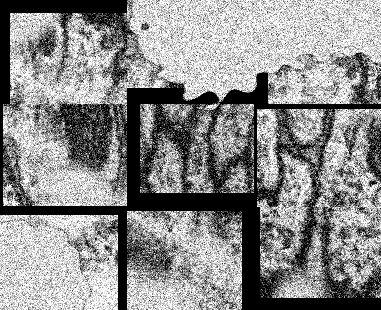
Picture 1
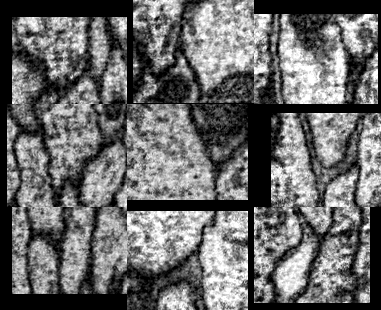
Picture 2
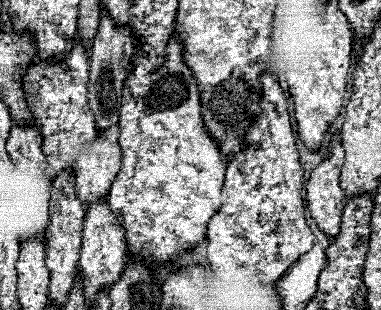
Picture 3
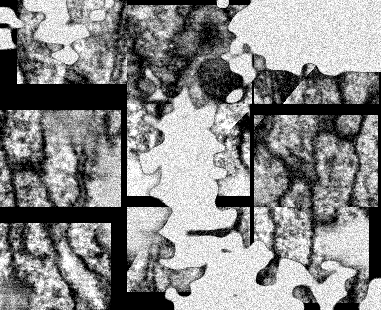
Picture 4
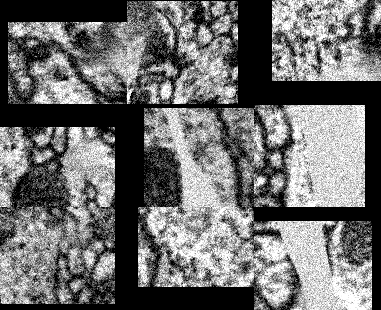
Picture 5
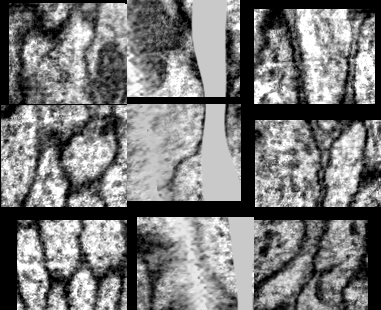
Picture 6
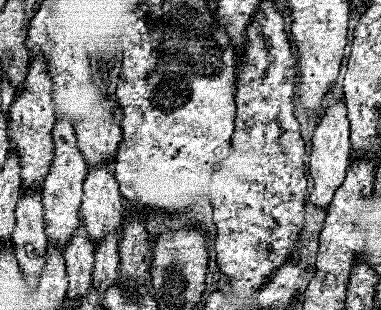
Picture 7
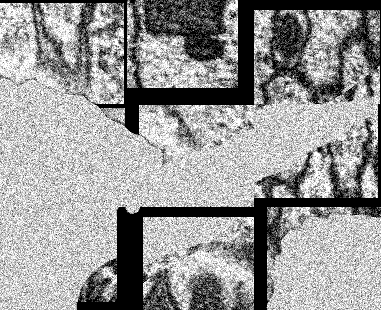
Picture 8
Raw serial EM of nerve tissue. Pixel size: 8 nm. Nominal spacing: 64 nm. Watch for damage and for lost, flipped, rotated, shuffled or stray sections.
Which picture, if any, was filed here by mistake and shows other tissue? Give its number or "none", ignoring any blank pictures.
5

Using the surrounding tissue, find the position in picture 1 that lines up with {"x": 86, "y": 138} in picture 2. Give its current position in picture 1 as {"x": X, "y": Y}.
{"x": 71, "y": 75}

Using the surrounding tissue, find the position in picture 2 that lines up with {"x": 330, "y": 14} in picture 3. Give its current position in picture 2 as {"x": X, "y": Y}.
{"x": 327, "y": 28}

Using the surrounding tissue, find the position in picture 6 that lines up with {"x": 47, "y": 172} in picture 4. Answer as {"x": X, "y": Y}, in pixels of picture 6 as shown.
{"x": 354, "y": 189}

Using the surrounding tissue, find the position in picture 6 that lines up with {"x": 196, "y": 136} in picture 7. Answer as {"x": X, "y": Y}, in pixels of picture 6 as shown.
{"x": 168, "y": 120}

